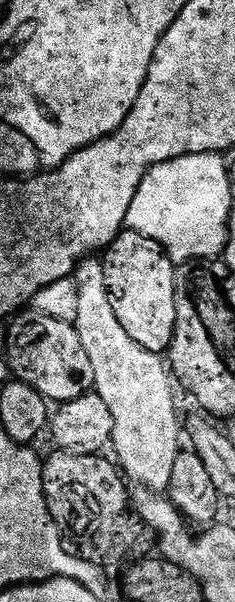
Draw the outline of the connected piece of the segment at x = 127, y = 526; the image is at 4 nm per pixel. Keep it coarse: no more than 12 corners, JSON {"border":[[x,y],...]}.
{"border":[[59,449],[42,463],[68,550],[105,569],[149,558],[119,466]]}

